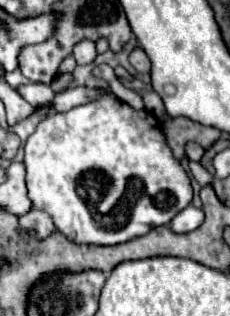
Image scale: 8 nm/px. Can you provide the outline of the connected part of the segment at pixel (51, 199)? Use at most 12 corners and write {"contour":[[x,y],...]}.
{"contour":[[116,96],[24,146],[34,208],[112,246],[192,200],[160,122]]}

